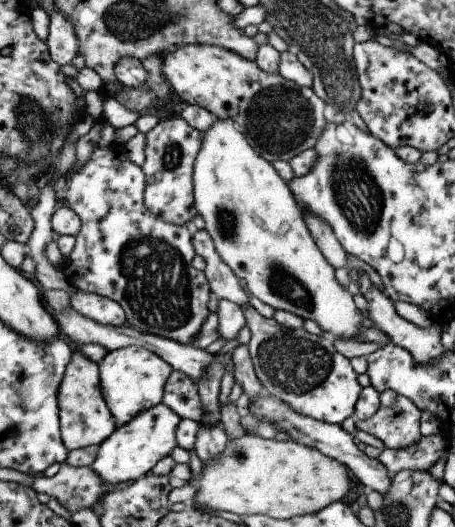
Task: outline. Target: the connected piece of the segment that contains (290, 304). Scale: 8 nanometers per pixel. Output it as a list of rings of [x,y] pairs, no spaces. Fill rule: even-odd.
[[[214,119],[212,127],[202,132],[202,145],[192,171],[192,187],[194,209],[205,221],[203,230],[210,235],[221,261],[232,269],[238,279],[244,279],[252,297],[275,310],[315,321],[326,336],[336,339],[354,340],[362,325],[367,325],[365,313],[358,310],[353,296],[336,281],[334,267],[316,247],[287,182],[276,173],[272,164],[252,149],[232,119]]]

